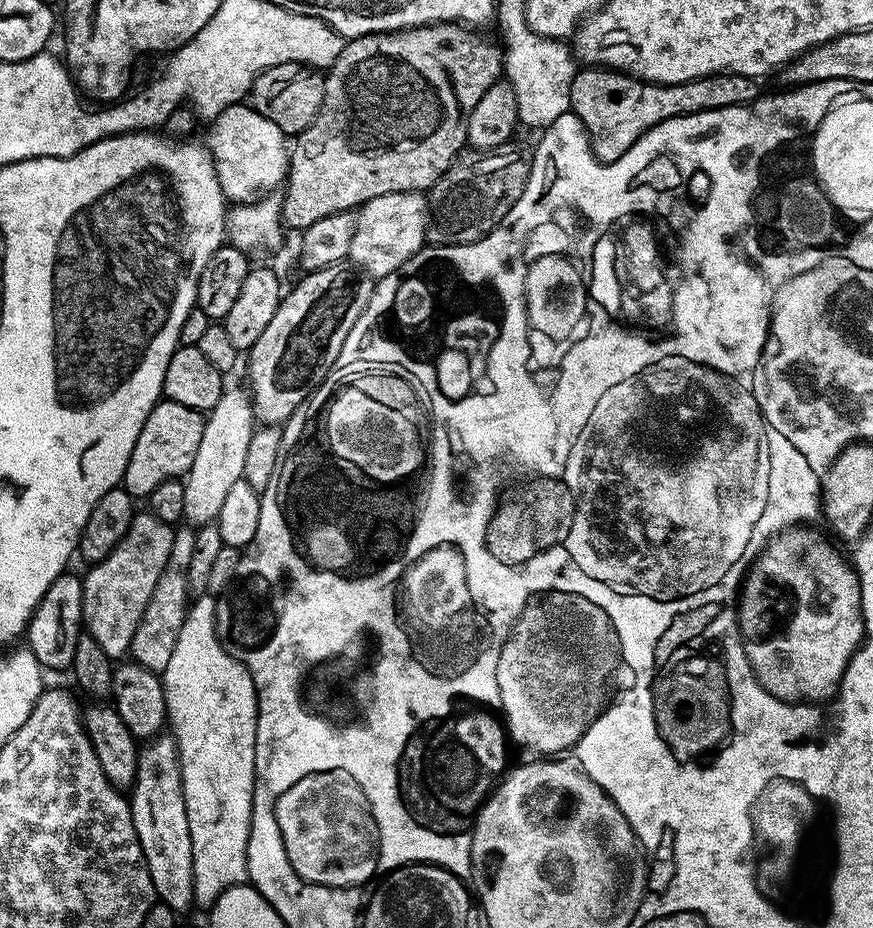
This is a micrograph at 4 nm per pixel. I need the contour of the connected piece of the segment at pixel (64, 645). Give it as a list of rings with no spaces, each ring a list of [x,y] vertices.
[[[65,574],[58,577],[38,602],[31,622],[28,623],[26,646],[34,654],[41,668],[71,669],[74,662],[74,650],[78,646],[78,638],[82,634],[84,623],[84,582],[79,575]]]

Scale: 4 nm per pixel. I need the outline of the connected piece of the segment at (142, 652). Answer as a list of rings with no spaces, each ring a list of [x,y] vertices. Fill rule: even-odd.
[[[180,526],[172,533],[168,569],[158,578],[158,586],[154,586],[154,594],[150,594],[150,602],[146,602],[146,610],[142,614],[142,622],[138,622],[138,630],[134,630],[134,638],[128,647],[133,664],[146,666],[146,670],[163,674],[174,654],[174,646],[178,643],[178,634],[182,634],[182,622],[186,622],[186,614],[190,603],[187,570],[190,558],[196,549],[196,534],[191,527]]]

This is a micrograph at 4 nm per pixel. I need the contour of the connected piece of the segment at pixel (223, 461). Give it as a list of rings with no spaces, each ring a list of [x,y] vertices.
[[[225,387],[218,402],[207,413],[198,452],[184,480],[184,520],[189,525],[199,526],[215,521],[230,486],[243,477],[246,446],[250,446],[254,417],[249,393],[241,388]]]

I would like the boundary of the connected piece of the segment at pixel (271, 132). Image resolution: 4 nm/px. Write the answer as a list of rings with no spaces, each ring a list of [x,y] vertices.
[[[247,103],[231,104],[211,121],[212,133],[206,146],[216,163],[218,178],[225,197],[236,204],[250,204],[285,183],[290,163],[290,140],[270,118]]]

